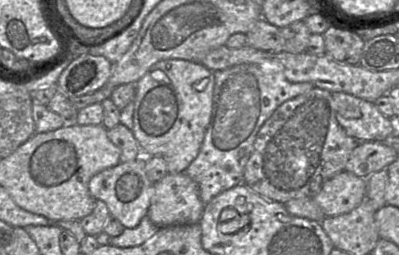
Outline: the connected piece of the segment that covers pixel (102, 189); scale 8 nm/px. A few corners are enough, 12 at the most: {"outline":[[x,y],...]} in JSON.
{"outline":[[145,157],[105,169],[88,184],[125,228],[147,215],[154,183]]}

